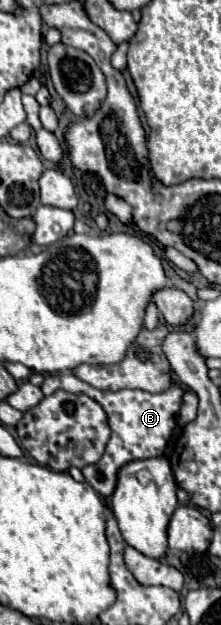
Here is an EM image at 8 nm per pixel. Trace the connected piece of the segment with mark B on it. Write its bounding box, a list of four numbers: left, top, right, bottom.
[42,372,184,498]

